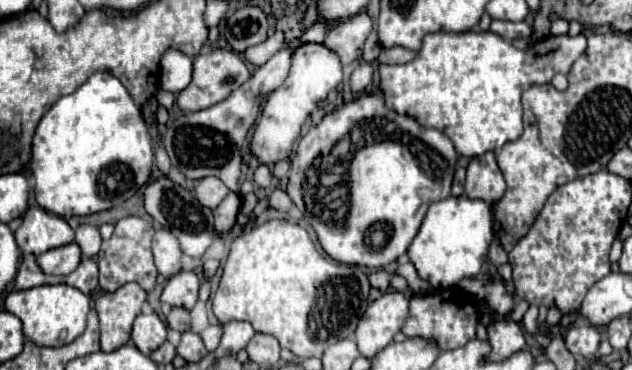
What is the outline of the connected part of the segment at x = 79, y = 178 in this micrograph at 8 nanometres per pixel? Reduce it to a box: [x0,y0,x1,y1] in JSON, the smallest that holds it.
[31,72,153,218]

